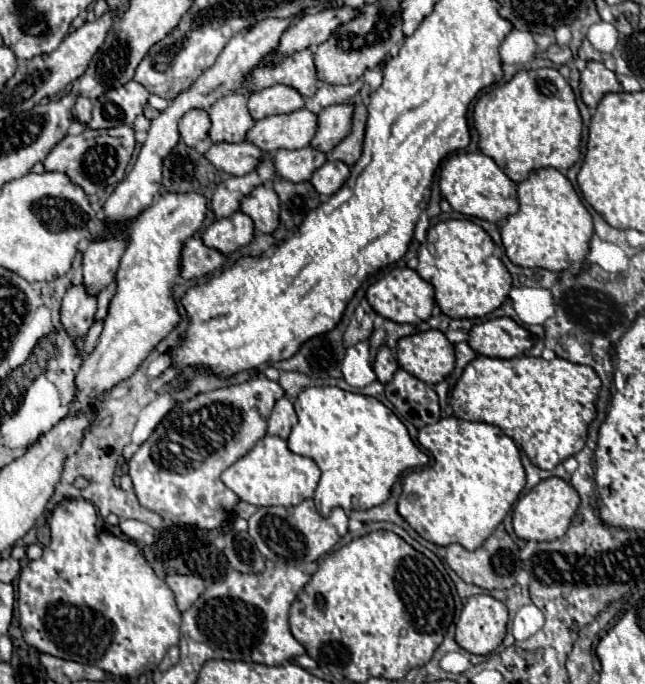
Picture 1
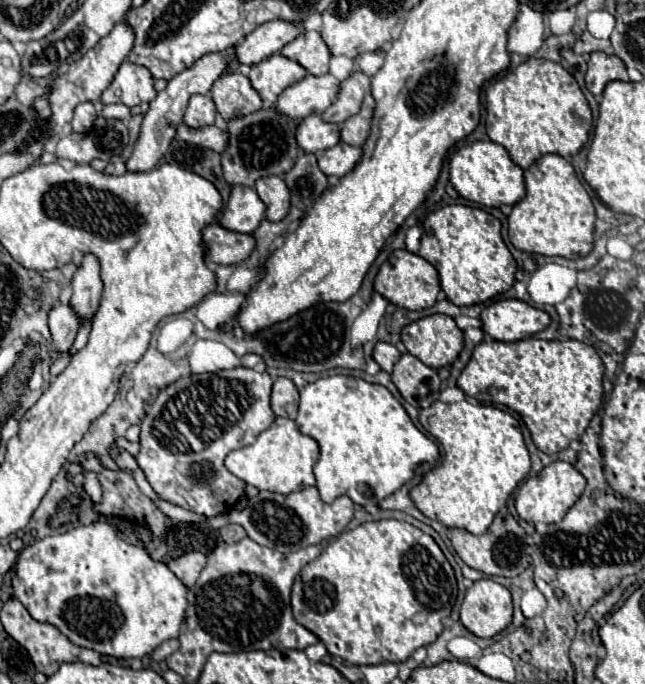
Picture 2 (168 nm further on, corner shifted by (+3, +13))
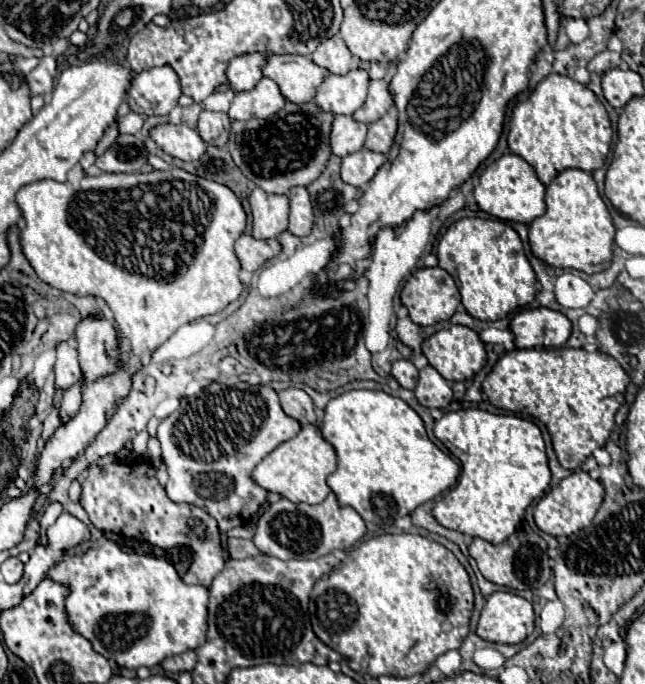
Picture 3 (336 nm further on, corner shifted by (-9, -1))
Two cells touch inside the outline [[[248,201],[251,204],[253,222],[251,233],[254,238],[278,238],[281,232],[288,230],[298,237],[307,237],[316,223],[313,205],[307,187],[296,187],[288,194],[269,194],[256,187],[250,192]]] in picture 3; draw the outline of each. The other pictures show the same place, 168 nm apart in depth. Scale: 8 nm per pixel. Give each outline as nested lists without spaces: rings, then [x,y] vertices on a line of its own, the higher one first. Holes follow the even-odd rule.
[[[256,187],[250,192],[253,222],[251,233],[254,238],[278,238],[281,232],[288,230],[290,198],[288,194],[269,194]]]
[[[296,187],[288,192],[290,213],[288,232],[298,237],[307,237],[316,223],[313,205],[307,187]]]

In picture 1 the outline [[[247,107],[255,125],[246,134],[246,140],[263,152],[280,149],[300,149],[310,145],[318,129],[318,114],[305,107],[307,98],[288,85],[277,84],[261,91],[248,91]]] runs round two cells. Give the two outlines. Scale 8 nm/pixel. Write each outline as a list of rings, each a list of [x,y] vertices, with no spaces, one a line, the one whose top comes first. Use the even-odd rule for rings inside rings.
[[[277,84],[265,87],[261,91],[248,91],[247,107],[254,122],[269,115],[278,115],[297,111],[305,107],[307,98],[288,85]]]
[[[307,107],[289,113],[269,115],[255,122],[246,140],[263,152],[300,149],[310,145],[318,129],[318,114]]]

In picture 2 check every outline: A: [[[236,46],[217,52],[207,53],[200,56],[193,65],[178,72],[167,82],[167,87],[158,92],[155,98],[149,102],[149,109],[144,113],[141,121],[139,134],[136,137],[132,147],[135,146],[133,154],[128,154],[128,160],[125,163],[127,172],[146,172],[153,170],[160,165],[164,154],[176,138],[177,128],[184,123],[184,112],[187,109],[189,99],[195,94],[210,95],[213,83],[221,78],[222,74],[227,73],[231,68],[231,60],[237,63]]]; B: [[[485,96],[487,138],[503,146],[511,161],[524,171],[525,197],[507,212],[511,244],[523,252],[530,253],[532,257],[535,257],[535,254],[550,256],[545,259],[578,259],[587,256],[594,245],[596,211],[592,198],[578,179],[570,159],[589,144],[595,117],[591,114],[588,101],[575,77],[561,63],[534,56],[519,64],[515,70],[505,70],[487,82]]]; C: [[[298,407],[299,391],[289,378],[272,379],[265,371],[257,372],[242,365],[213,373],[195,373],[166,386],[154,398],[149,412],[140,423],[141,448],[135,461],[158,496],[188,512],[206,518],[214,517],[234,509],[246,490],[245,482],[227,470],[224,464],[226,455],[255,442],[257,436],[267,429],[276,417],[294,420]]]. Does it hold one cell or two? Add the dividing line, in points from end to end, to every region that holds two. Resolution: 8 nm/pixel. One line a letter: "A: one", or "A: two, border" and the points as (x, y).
A: one
B: two, border (569, 160), (557, 153), (548, 152), (535, 159), (523, 170)
C: two, border (274, 379), (271, 386), (269, 404), (275, 417)

